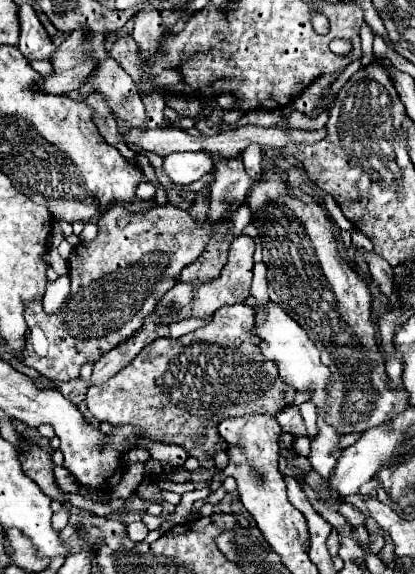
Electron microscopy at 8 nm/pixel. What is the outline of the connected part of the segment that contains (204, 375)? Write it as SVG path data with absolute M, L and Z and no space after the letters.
M223 306L221 312L217 310L215 318L207 326L189 332L177 340L159 338L151 342L117 376L109 378L101 386L91 386L87 390L87 408L101 422L107 420L113 426L133 424L137 428L143 428L149 440L183 446L189 456L195 456L201 462L203 468L215 468L215 454L229 448L225 440L221 440L221 434L217 430L217 424L221 424L221 420L229 416L245 416L245 412L265 412L267 416L277 416L281 410L293 404L293 388L279 380L277 366L265 360L257 342L251 338L253 324L253 310L249 306Z

